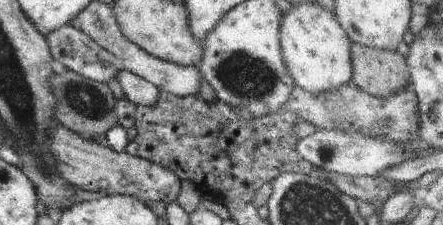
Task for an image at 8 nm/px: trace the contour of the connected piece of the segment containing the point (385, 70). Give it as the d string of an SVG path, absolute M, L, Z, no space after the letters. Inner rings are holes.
M350 43L352 58L351 83L376 97L388 97L409 83L409 67L405 57L397 50L372 49Z

